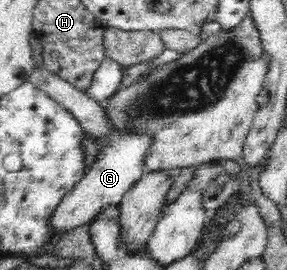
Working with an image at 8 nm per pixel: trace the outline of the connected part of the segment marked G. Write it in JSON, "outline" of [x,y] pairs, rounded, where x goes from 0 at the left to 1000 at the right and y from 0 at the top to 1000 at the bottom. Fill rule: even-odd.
{"outline":[[[153,241],[136,256],[118,252],[98,293],[125,326],[146,330],[178,367],[247,411],[254,433],[289,474],[289,496],[307,507],[307,530],[341,537],[334,581],[317,596],[300,648],[272,685],[261,685],[258,700],[247,700],[247,711],[220,730],[178,800],[181,852],[226,863],[247,856],[251,844],[331,815],[355,774],[415,767],[425,730],[439,722],[443,707],[463,685],[477,685],[484,663],[498,663],[505,578],[533,537],[533,496],[415,489],[415,478],[380,448],[373,407],[362,404],[359,385],[317,370],[296,341],[275,337],[195,270],[178,270]]]}

